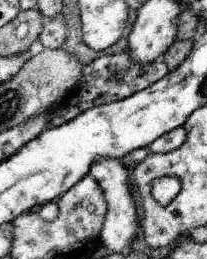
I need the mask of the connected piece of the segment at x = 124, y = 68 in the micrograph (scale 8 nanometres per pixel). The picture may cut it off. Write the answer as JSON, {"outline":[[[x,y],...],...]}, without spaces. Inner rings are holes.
{"outline":[[[124,50],[120,53],[102,55],[83,67],[83,74],[78,80],[78,84],[68,94],[64,95],[58,103],[50,107],[47,117],[50,119],[47,128],[59,127],[84,111],[91,108],[115,103],[119,100],[127,99],[137,92],[143,91],[158,82],[164,76],[170,74],[171,69],[162,58],[146,64],[138,64],[131,60],[130,53]]]}

